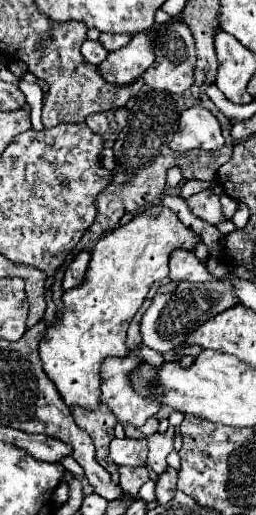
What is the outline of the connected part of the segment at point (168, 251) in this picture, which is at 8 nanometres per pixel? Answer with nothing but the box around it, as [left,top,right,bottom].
[39,204,201,410]

